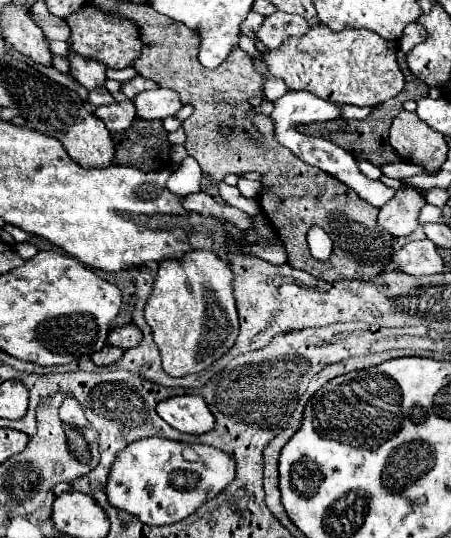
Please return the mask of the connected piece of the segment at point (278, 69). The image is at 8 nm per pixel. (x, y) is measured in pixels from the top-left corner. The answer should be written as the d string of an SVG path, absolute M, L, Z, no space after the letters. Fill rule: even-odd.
M313 25L309 35L301 39L287 39L277 51L269 51L263 59L269 65L269 75L279 77L289 89L313 91L331 103L351 105L379 105L395 97L403 89L403 75L395 59L397 45L381 39L369 29L331 31L325 25Z

